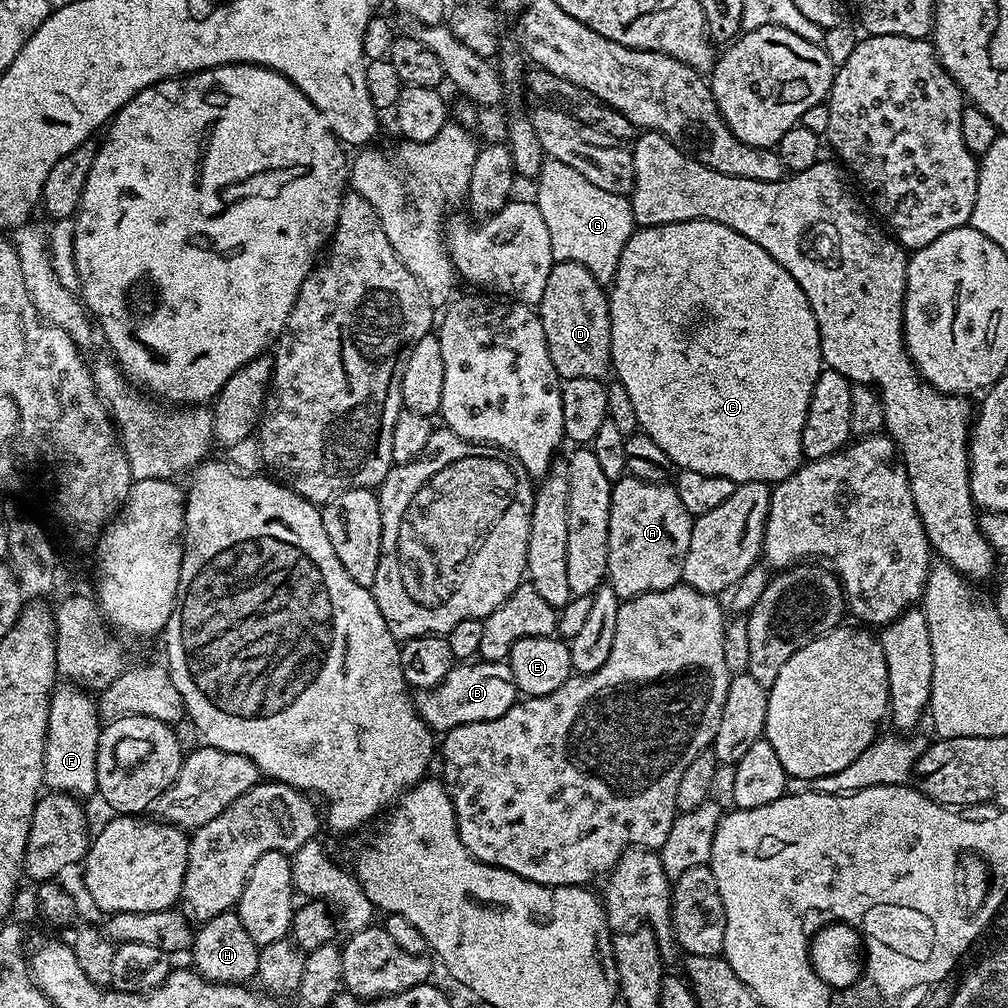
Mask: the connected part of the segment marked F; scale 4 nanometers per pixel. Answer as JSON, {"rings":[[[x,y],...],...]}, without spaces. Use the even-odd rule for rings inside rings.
{"rings":[[[62,684],[52,694],[44,747],[44,782],[54,792],[78,798],[93,795],[97,782],[97,744],[102,721],[95,699],[77,685]]]}

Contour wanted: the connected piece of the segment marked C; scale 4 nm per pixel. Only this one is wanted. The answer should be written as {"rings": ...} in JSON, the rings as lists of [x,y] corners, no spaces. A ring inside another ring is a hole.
{"rings":[[[687,220],[673,224],[659,224],[649,228],[637,227],[626,241],[618,258],[614,283],[608,292],[610,310],[611,371],[616,380],[626,386],[630,402],[634,402],[634,414],[639,431],[645,432],[672,459],[680,470],[698,470],[698,474],[718,474],[730,478],[736,484],[762,482],[775,486],[790,478],[802,463],[802,430],[810,406],[810,394],[814,382],[822,371],[820,358],[820,331],[814,318],[814,310],[802,294],[802,286],[758,242],[750,242],[730,226],[713,220]]]}

